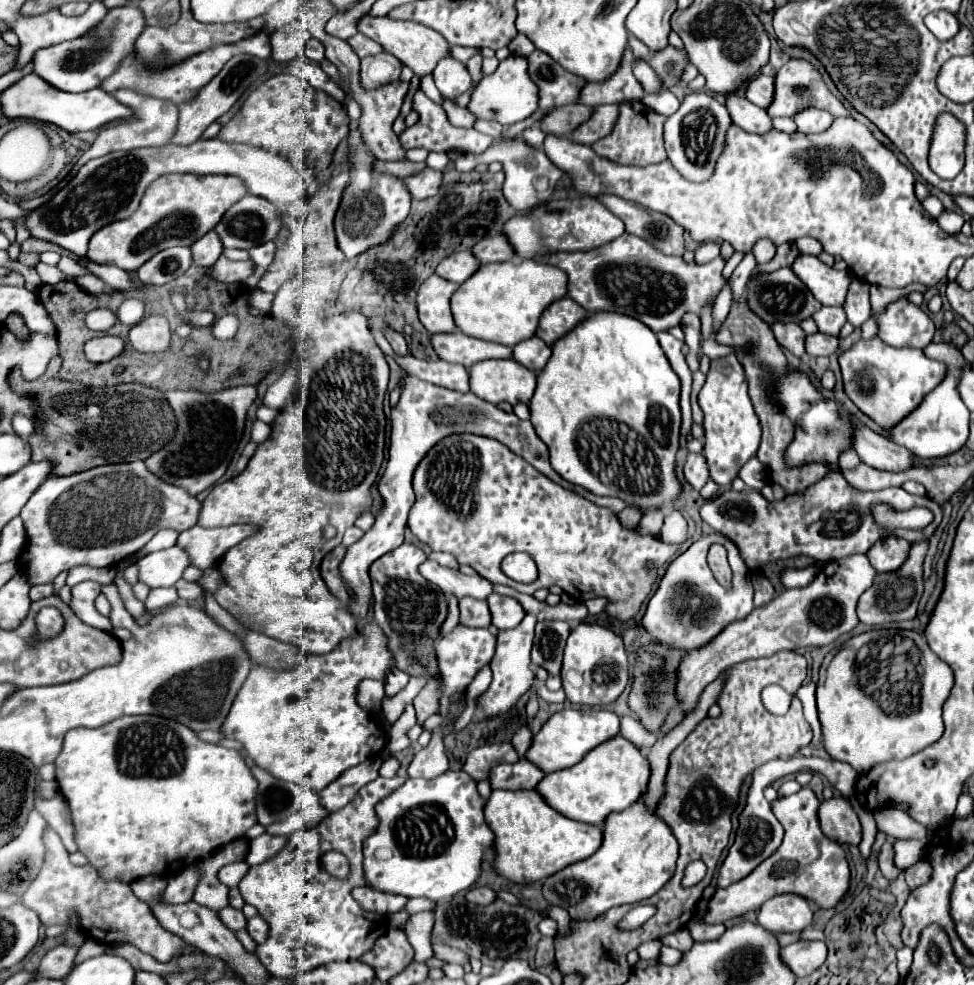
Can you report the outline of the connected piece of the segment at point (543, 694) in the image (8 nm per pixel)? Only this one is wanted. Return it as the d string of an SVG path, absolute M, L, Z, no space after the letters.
M540 686L540 688L538 688L538 696L540 696L544 702L548 702L548 704L564 704L564 702L566 702L566 694L564 694L562 690L550 692L546 686Z

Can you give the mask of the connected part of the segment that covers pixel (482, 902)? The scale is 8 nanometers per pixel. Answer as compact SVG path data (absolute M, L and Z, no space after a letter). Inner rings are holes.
M478 886L478 888L472 888L466 892L466 898L478 906L488 906L488 902L494 902L494 892L486 886Z

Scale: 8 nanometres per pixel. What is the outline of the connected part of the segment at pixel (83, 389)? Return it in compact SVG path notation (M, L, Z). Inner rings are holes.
M56 356L46 374L38 380L24 380L20 370L14 368L10 374L10 386L18 394L36 396L40 430L34 432L28 442L32 446L32 460L56 462L52 474L68 476L76 472L90 470L102 464L146 460L170 442L176 432L176 416L164 398L164 392L144 386L144 384L118 384L106 388L88 388L80 382L60 380L58 370L62 358ZM70 394L70 396L66 396Z

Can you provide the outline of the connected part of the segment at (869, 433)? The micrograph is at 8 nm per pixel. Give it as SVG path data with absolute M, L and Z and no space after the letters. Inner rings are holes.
M858 424L856 428L854 450L858 452L864 464L878 470L902 472L914 466L914 454L908 448L894 444L892 440L888 440L882 434L876 434L864 424Z

